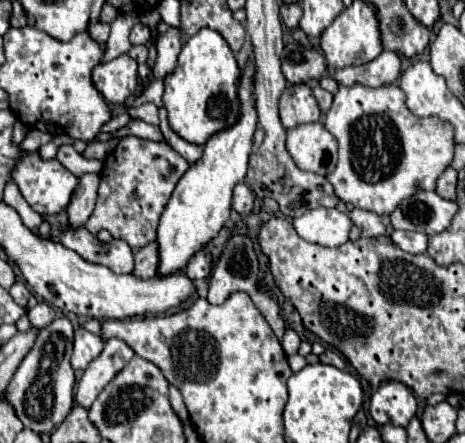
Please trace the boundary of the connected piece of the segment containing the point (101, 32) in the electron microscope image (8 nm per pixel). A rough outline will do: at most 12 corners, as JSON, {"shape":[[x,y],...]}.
{"shape":[[92,22],[88,26],[88,34],[100,46],[104,46],[110,34],[110,26],[102,22]]}

